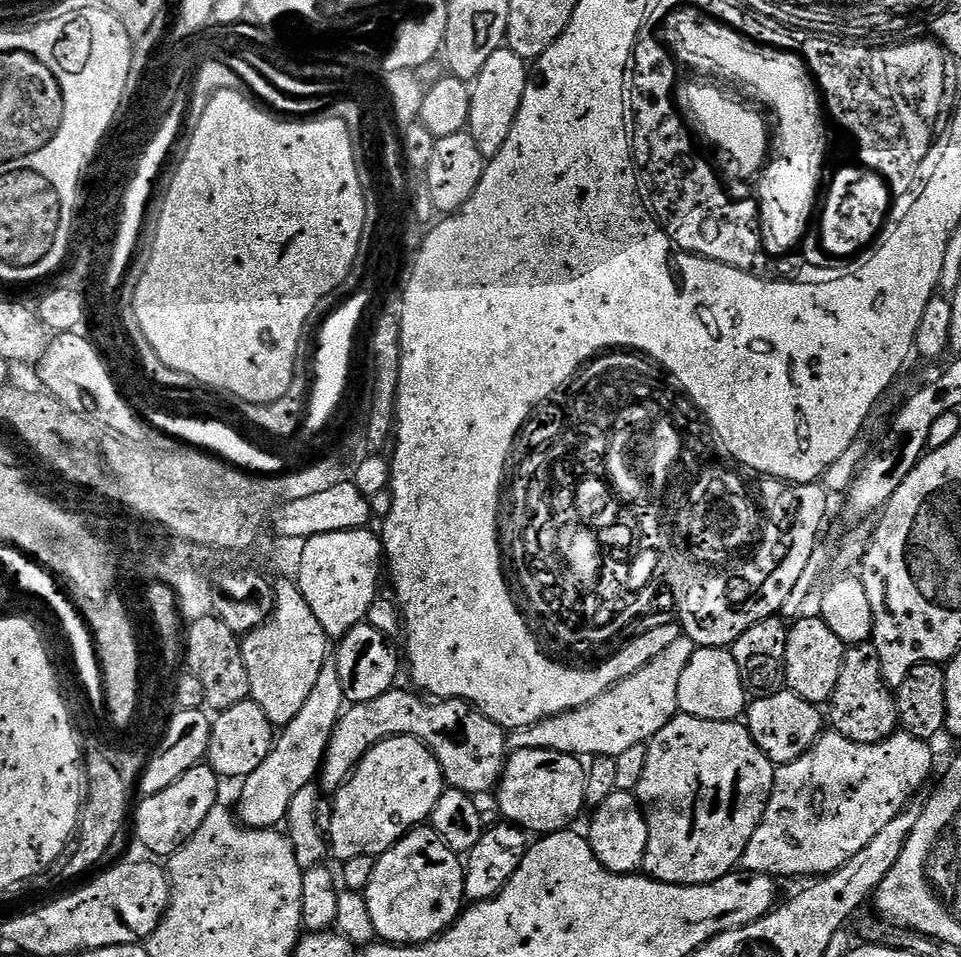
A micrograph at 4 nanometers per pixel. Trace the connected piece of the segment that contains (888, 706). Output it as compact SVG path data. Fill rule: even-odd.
M875 643L854 644L845 651L842 674L838 674L836 693L830 701L831 708L831 727L856 743L882 743L898 732L900 715L896 709L896 698L884 680Z

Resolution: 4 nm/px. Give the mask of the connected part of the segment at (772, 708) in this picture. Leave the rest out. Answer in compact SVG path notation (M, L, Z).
M785 690L753 699L746 709L746 727L754 743L768 755L773 765L790 764L802 758L819 739L822 733L820 712L817 705Z

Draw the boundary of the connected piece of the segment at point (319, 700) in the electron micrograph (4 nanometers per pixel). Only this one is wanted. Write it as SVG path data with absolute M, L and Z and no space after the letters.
M334 658L325 660L322 674L318 674L318 682L310 698L302 705L302 710L294 718L294 722L283 725L275 737L272 753L254 770L254 774L244 777L240 792L240 808L238 819L245 828L271 828L283 825L288 819L290 802L294 794L302 790L302 786L313 783L319 777L320 766L330 746L332 731L340 717L346 711L344 692L340 689L338 678L338 662Z

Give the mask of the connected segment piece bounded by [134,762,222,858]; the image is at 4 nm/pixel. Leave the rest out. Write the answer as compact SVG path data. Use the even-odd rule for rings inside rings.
M207 762L195 764L178 782L166 786L153 796L144 796L141 804L134 808L134 824L136 820L136 836L140 844L148 852L156 856L171 858L181 844L186 843L206 822L206 814L217 807L220 796L221 777L217 776L215 770Z

